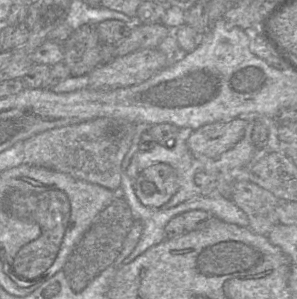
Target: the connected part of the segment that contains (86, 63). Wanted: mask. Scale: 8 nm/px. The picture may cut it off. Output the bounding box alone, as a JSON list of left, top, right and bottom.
[63,25,102,75]

